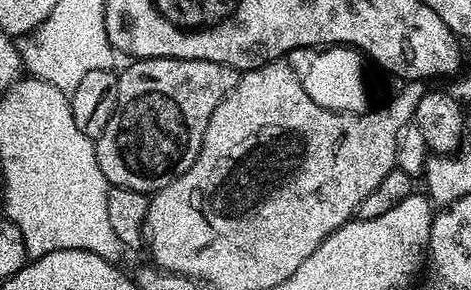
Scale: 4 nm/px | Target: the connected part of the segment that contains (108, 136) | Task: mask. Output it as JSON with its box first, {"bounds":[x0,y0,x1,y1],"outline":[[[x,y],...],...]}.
{"bounds":[94,57,240,195],"outline":[[[144,57],[131,62],[126,70],[118,73],[118,102],[114,117],[108,119],[108,127],[104,127],[97,137],[94,150],[100,171],[104,171],[111,186],[153,195],[192,167],[202,146],[208,119],[212,119],[212,111],[216,111],[218,104],[236,87],[240,73],[230,65],[204,59]]]}

